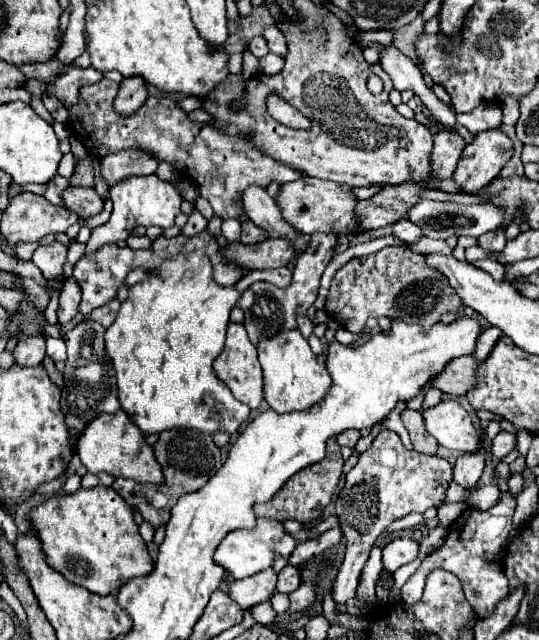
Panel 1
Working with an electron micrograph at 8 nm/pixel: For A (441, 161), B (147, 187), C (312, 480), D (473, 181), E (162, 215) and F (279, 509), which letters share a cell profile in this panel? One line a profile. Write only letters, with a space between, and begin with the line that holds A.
A
B E
C F
D

